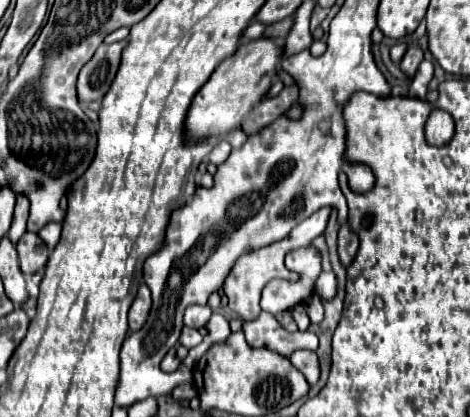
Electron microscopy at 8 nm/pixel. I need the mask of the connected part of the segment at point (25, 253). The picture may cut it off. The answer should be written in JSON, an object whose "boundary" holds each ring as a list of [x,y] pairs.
{"boundary":[[[25,233],[17,243],[19,263],[25,277],[31,277],[35,271],[43,269],[49,257],[47,245],[45,245],[45,259],[43,259],[43,239],[37,233]]]}

